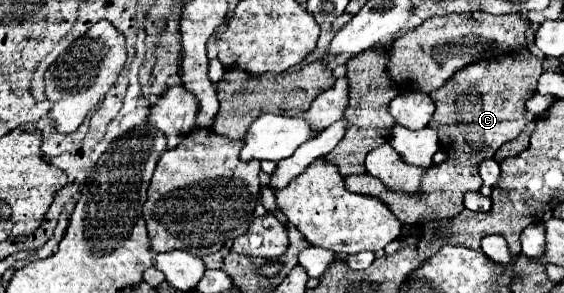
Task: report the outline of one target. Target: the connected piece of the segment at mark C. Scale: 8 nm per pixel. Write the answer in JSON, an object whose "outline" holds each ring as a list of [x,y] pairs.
{"outline":[[[527,52],[523,58],[507,54],[507,58],[493,58],[491,62],[473,62],[471,66],[457,70],[439,90],[431,92],[435,102],[435,114],[429,122],[439,134],[441,150],[449,156],[443,164],[433,164],[423,176],[423,188],[415,196],[407,196],[383,186],[371,174],[347,176],[345,186],[351,192],[377,196],[403,224],[421,224],[427,220],[441,220],[457,216],[463,206],[463,194],[479,190],[483,180],[479,176],[479,162],[495,156],[503,142],[517,138],[525,124],[535,114],[525,108],[525,100],[535,94],[537,80],[541,76],[541,60]]]}

